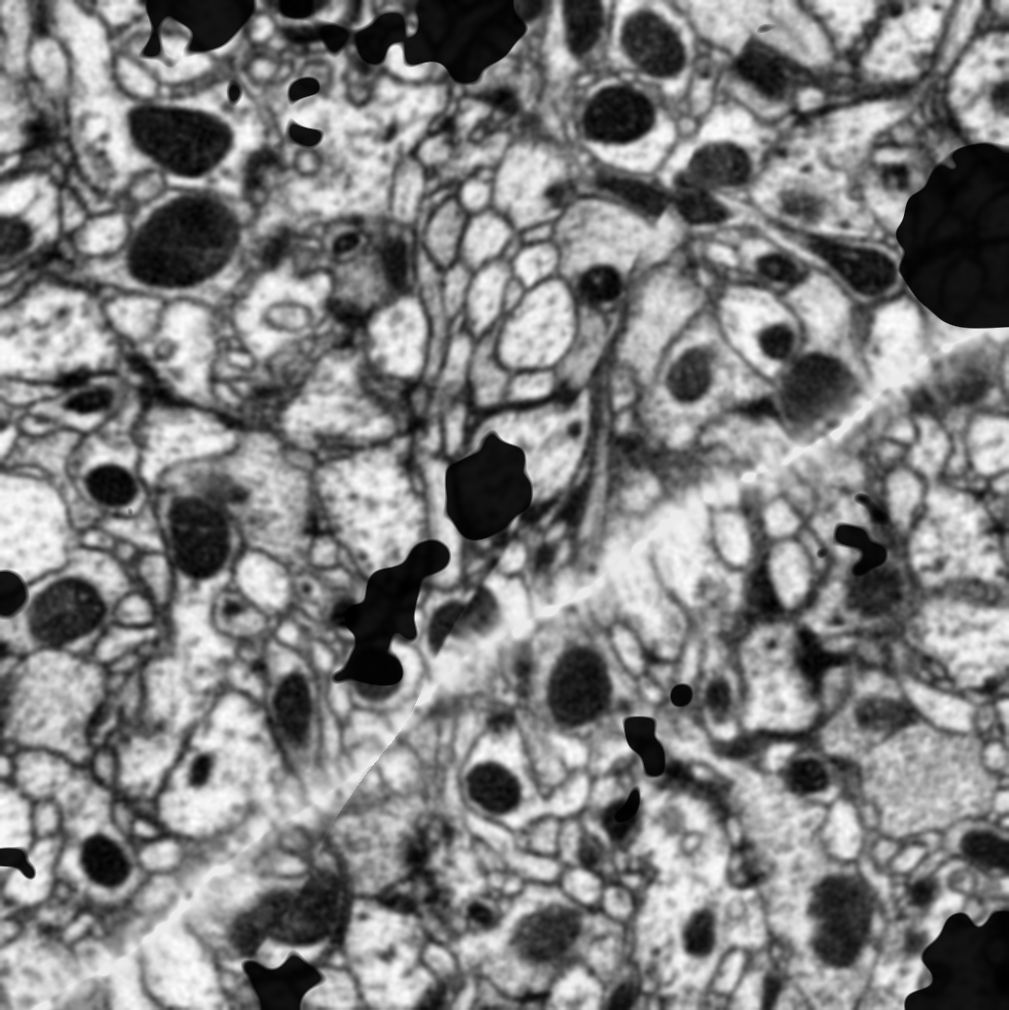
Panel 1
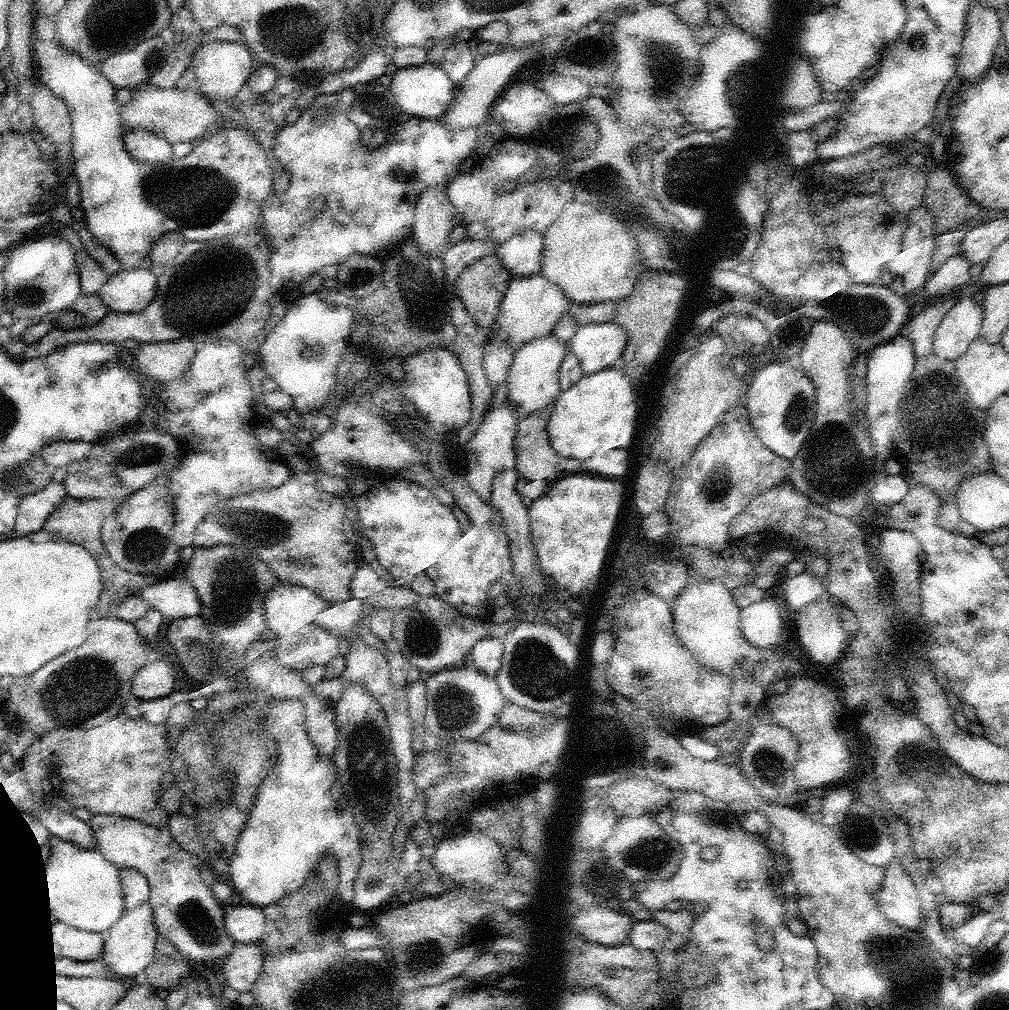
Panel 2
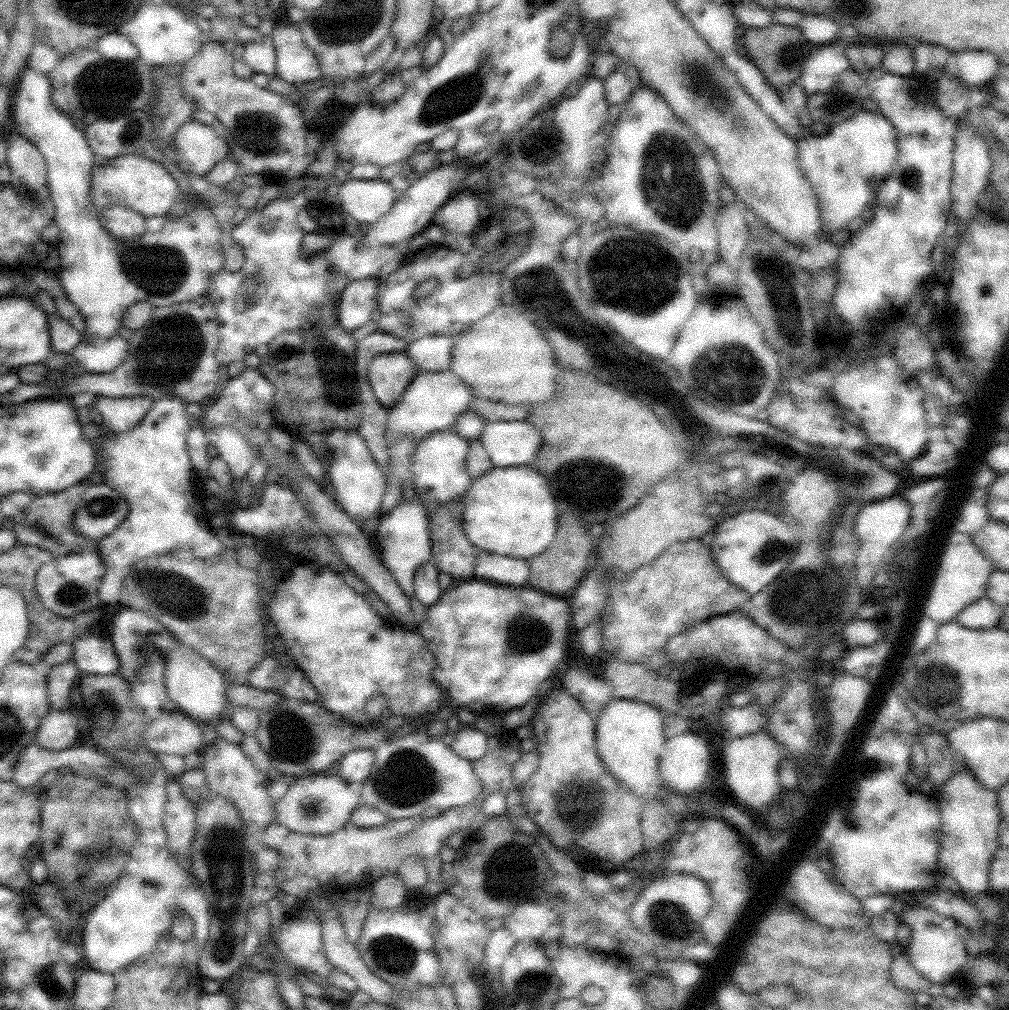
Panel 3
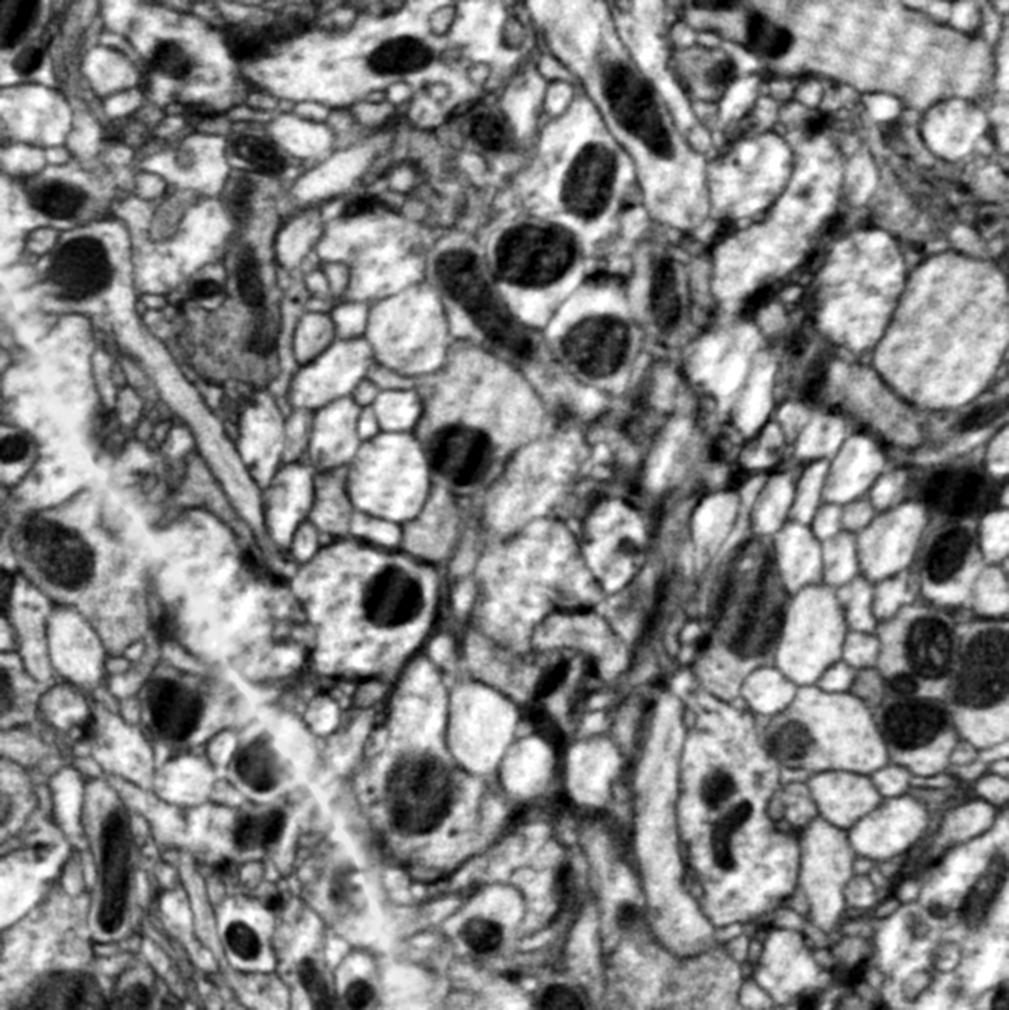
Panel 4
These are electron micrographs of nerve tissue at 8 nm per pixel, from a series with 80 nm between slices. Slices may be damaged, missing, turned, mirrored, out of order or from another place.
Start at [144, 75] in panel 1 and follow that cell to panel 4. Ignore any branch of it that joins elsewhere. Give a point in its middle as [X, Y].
[19, 160]

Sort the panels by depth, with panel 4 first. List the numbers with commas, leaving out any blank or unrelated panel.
4, 3, 2, 1

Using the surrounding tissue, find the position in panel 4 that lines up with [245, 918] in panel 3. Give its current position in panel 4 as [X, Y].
[129, 887]

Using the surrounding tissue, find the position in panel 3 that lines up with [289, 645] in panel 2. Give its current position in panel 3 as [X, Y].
[153, 733]

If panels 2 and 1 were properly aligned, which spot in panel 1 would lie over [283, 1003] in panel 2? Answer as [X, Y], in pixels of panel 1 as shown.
[209, 922]

